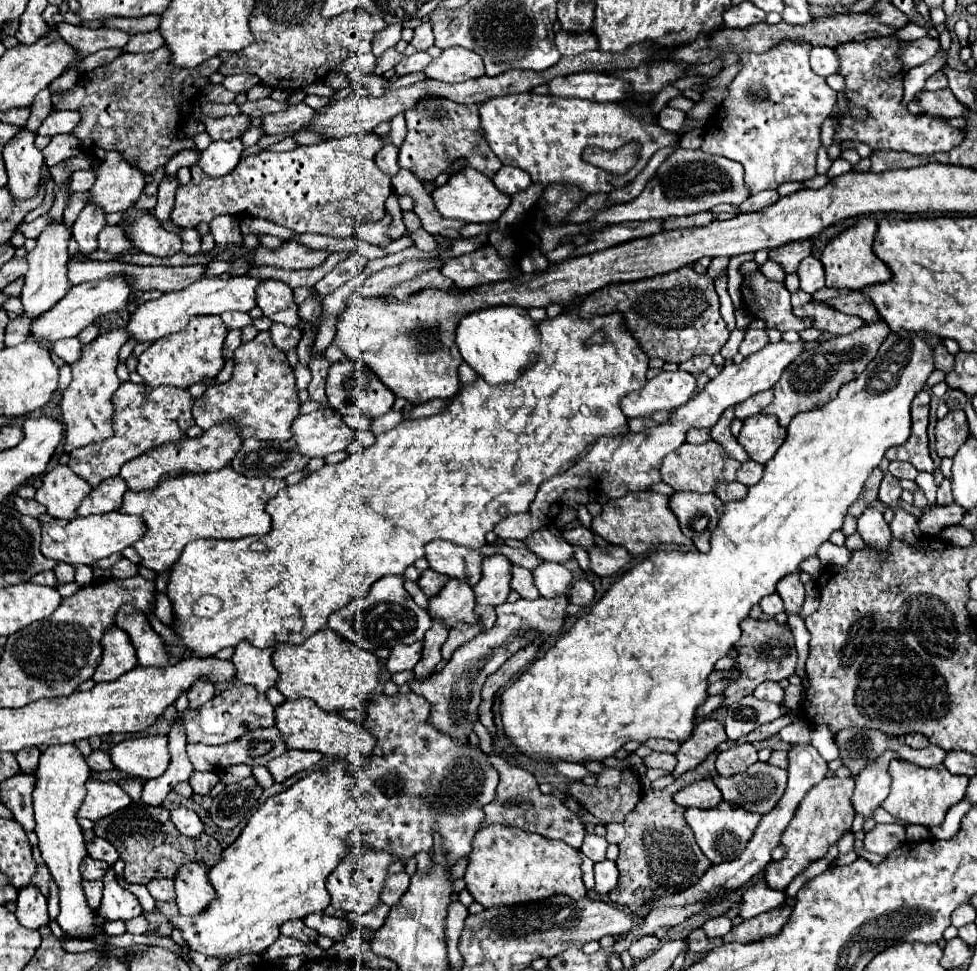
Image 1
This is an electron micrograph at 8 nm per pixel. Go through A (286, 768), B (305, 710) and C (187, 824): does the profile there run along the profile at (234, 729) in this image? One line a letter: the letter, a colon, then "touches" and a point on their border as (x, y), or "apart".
A: apart
B: touches (273, 717)
C: apart

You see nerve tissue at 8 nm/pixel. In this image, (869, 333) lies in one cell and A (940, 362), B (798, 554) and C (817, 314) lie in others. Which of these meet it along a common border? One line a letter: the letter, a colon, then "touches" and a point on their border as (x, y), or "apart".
A: apart
B: touches (842, 385)
C: touches (849, 332)

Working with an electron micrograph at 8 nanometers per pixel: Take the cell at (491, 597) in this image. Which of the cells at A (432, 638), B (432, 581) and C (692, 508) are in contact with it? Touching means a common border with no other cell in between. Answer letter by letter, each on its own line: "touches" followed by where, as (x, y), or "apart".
A: apart
B: apart
C: apart

